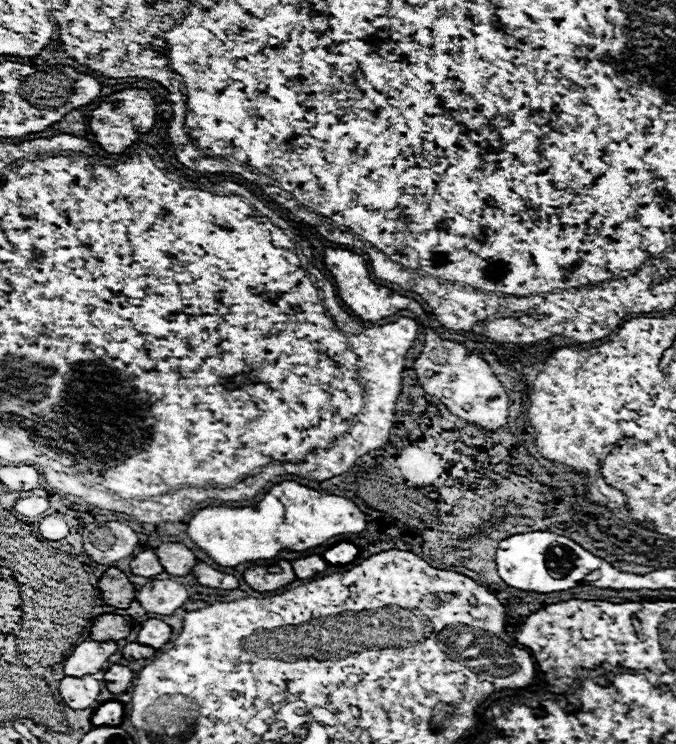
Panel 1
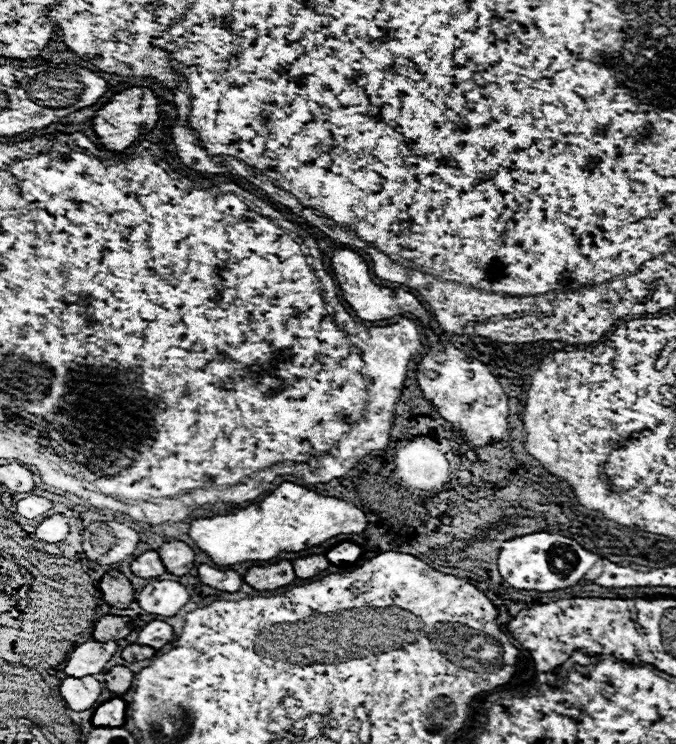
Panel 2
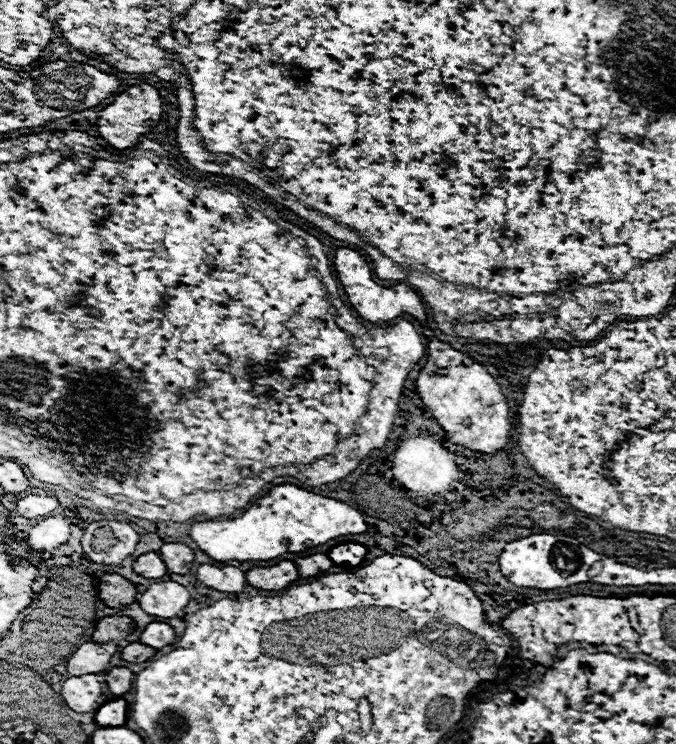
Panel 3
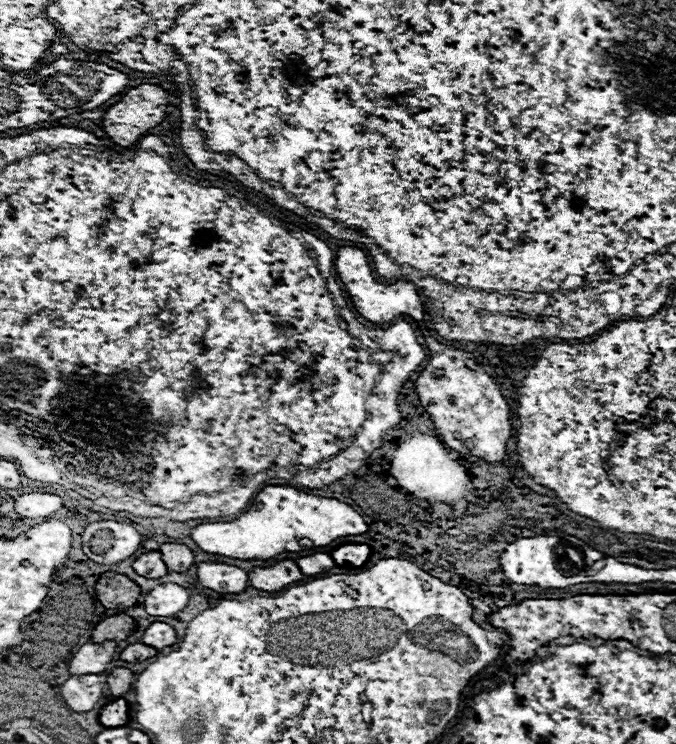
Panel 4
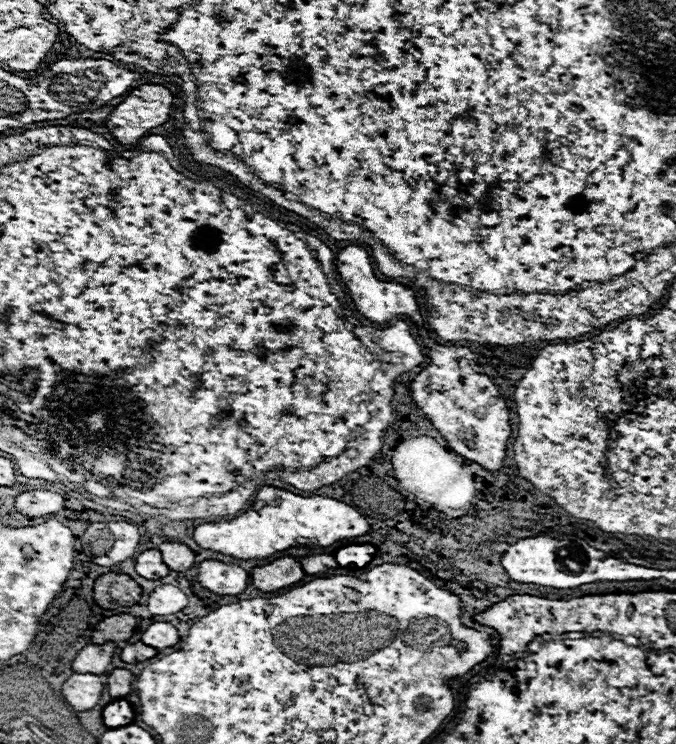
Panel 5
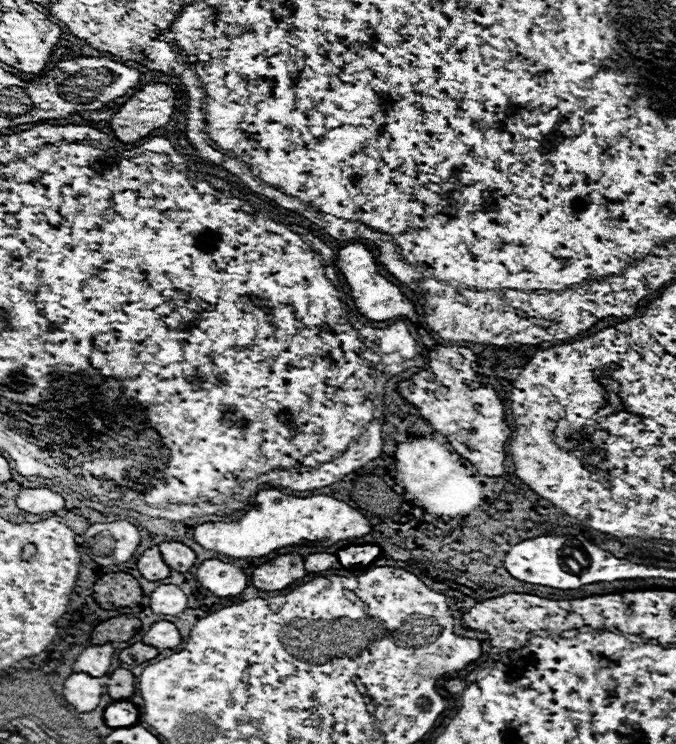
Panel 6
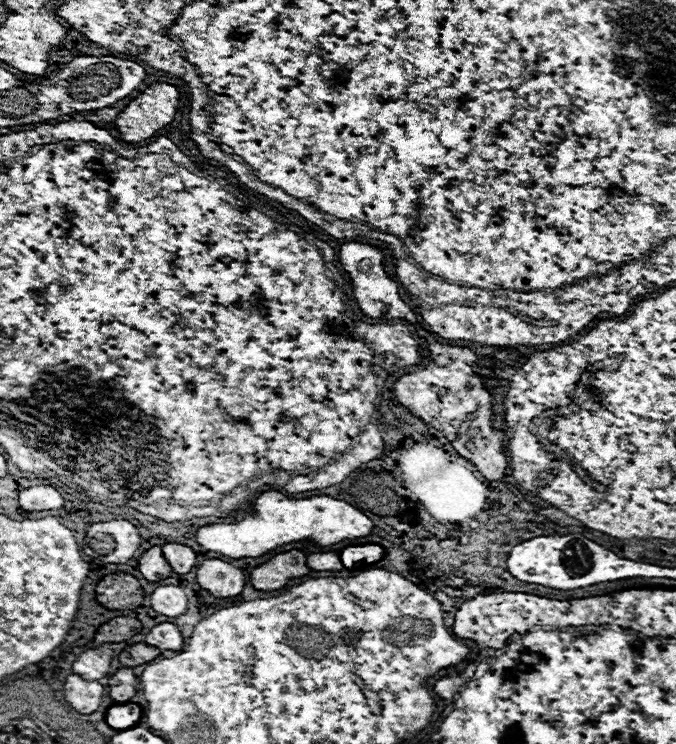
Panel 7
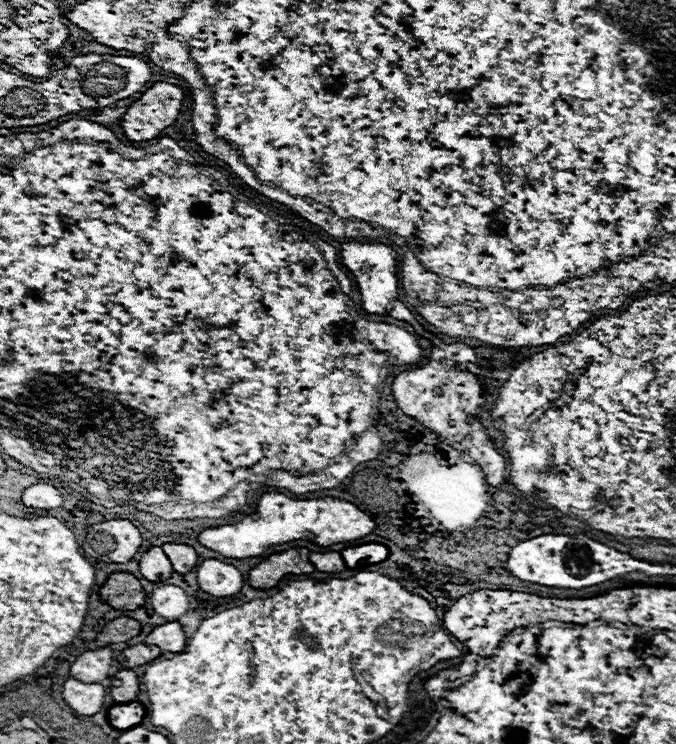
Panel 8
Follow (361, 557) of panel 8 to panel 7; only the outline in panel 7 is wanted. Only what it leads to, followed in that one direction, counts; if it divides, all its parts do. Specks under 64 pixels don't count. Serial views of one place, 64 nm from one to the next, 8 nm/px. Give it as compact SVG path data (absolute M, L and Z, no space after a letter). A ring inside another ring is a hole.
M362 544L362 546L348 546L340 552L340 560L346 568L356 568L364 564L374 564L384 558L384 548L380 544Z

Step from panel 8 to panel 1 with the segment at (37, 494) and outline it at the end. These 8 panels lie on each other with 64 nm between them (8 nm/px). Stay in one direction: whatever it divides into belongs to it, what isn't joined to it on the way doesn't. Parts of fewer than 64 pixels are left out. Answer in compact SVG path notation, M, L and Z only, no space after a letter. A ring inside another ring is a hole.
M28 496L28 498L22 498L14 504L14 510L20 514L20 516L40 516L42 512L48 510L48 500L42 498L42 496Z

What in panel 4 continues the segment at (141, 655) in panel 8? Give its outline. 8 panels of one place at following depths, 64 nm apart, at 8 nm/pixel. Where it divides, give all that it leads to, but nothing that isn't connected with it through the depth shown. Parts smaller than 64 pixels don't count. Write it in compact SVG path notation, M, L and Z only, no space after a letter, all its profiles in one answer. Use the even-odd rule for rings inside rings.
M130 644L130 646L126 646L122 650L120 658L126 660L126 662L142 662L142 660L152 658L156 654L158 654L158 650L152 648L152 646L146 646L146 644Z

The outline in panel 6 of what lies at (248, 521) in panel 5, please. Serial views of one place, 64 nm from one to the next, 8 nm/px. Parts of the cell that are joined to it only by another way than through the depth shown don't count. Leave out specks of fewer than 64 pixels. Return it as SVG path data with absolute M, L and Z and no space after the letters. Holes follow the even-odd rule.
M262 490L254 500L254 508L248 510L236 522L208 522L200 524L194 530L194 540L206 548L220 552L230 558L260 558L278 548L300 544L302 540L318 542L322 546L332 546L340 540L360 538L370 534L372 524L360 514L356 508L348 506L330 496L310 496L310 498L296 498L286 496L280 490Z

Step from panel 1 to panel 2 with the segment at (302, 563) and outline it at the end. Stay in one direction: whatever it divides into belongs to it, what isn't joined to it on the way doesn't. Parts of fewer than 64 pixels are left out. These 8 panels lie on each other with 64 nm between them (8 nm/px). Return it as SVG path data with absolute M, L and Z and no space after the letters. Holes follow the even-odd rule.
M314 554L308 558L298 558L292 562L294 564L294 572L298 578L312 578L316 574L320 574L322 570L326 570L330 566L328 558L322 554Z

